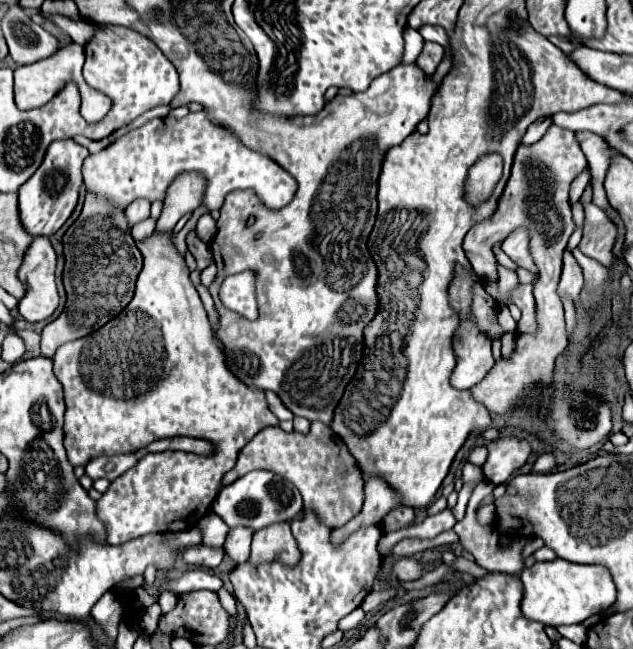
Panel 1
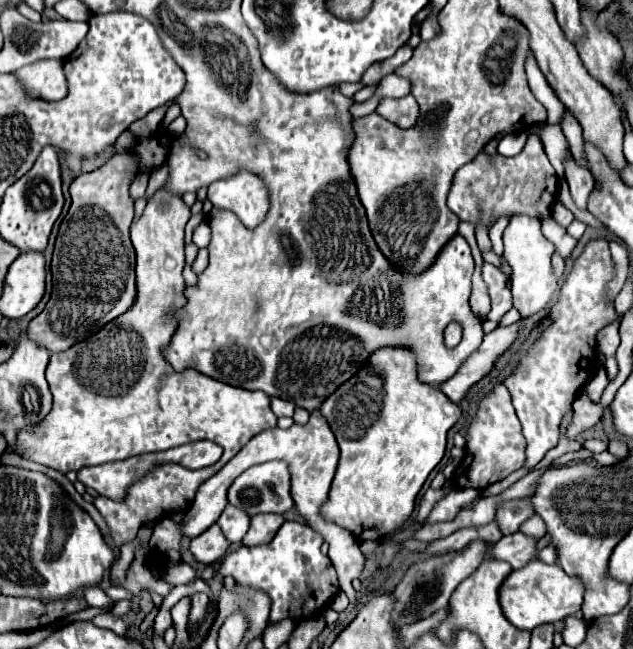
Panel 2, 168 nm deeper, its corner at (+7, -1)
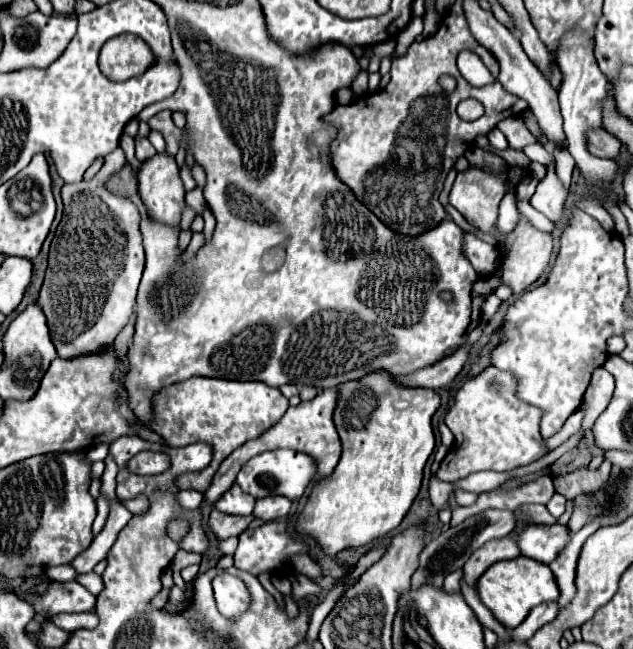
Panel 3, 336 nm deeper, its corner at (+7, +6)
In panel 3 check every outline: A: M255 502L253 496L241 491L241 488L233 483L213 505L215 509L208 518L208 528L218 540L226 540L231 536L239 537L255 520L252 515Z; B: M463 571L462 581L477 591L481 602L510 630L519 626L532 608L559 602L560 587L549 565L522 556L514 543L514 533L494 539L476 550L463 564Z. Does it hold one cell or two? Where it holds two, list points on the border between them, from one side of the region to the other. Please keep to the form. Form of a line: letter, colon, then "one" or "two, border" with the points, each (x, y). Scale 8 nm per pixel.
A: two, border (215, 509), (232, 515), (251, 515)
B: two, border (520, 555), (511, 559), (496, 561), (477, 580), (476, 589)

